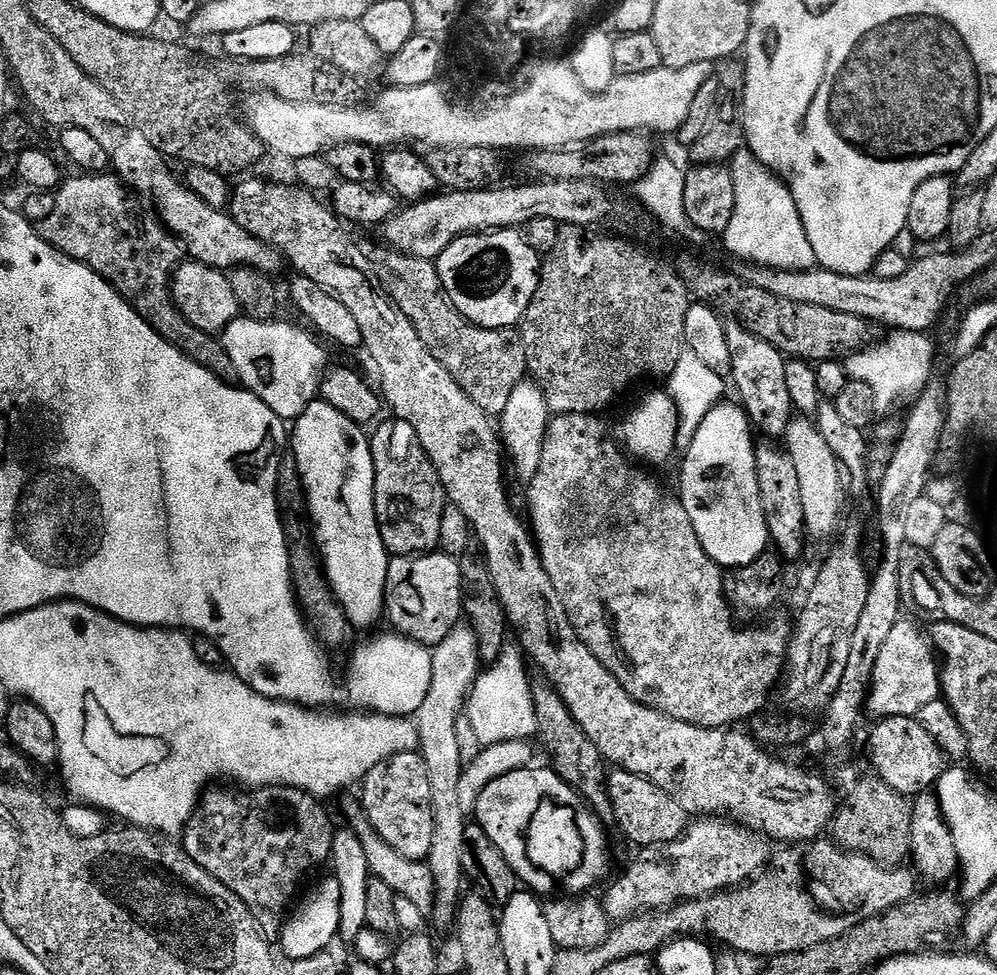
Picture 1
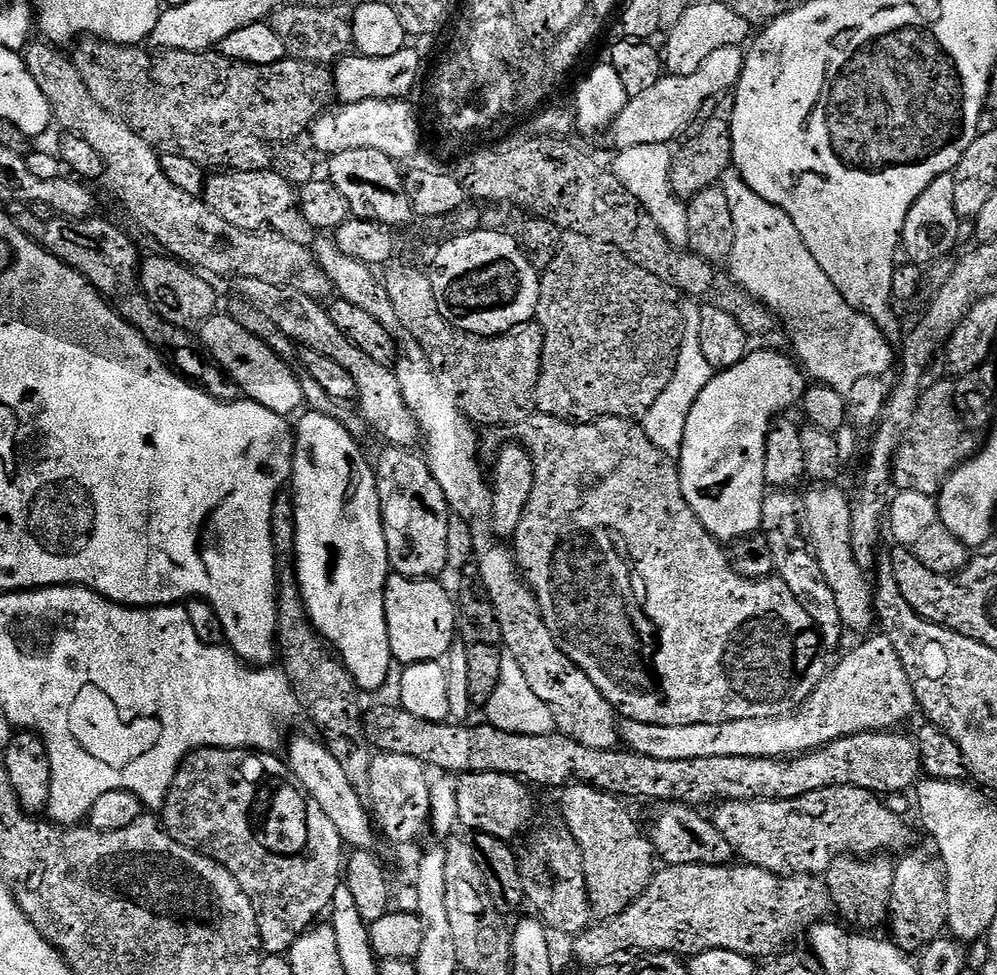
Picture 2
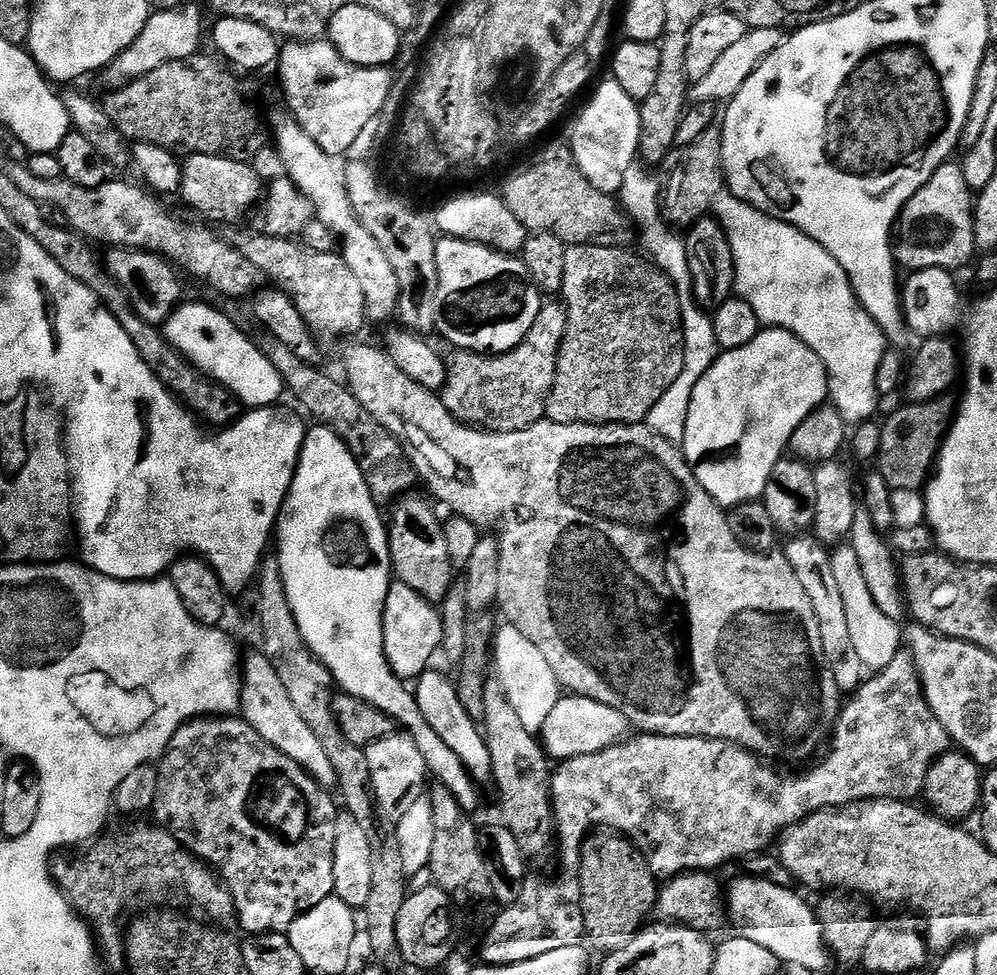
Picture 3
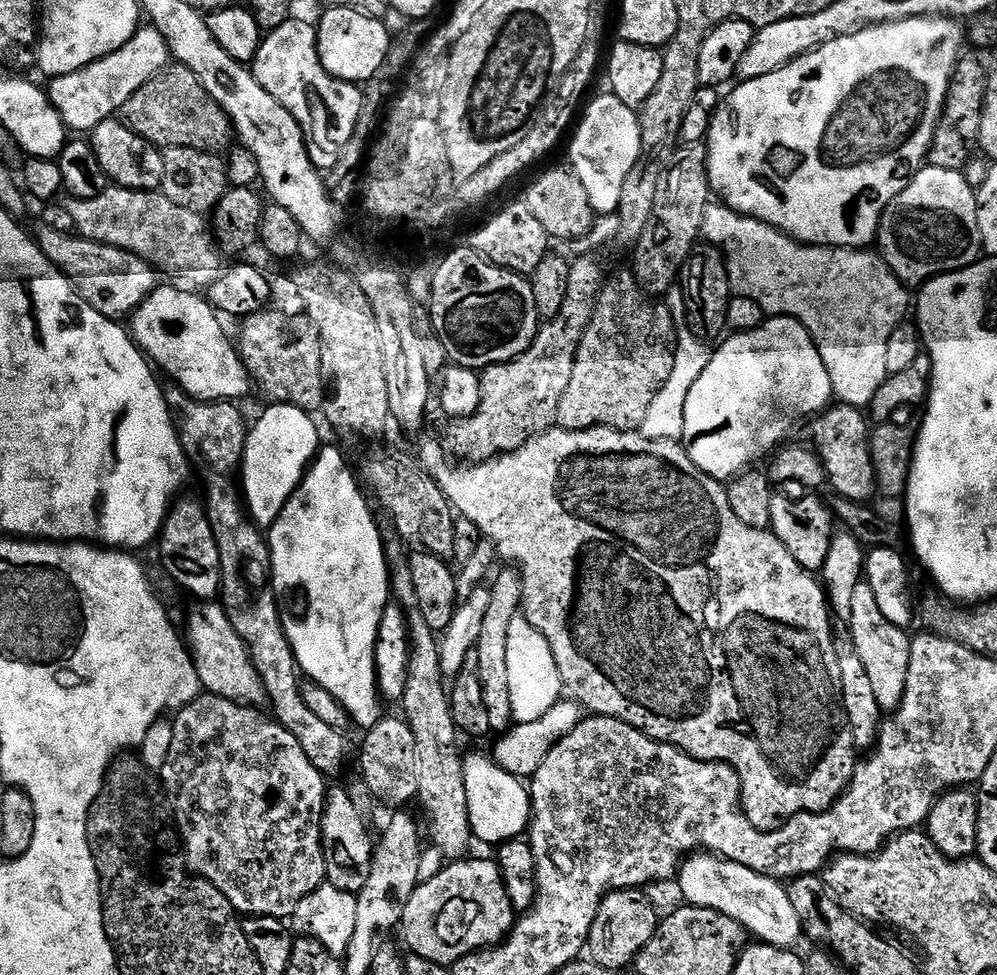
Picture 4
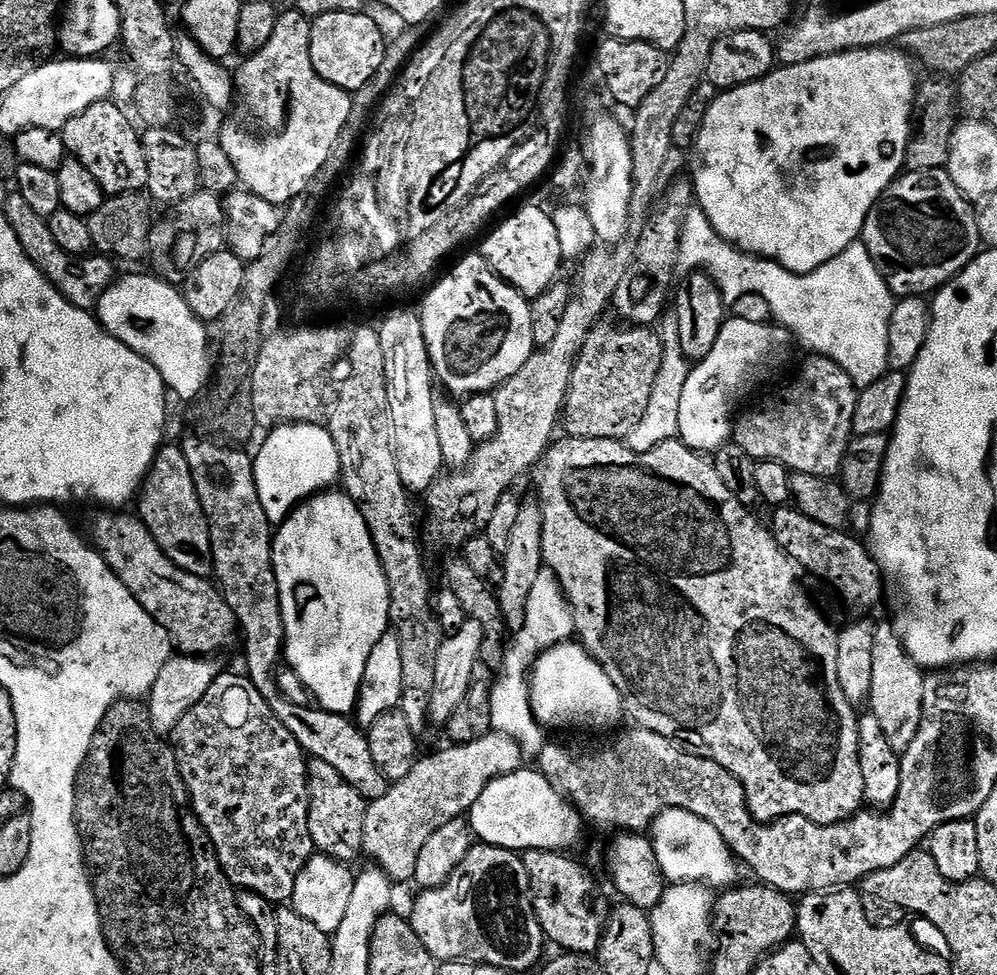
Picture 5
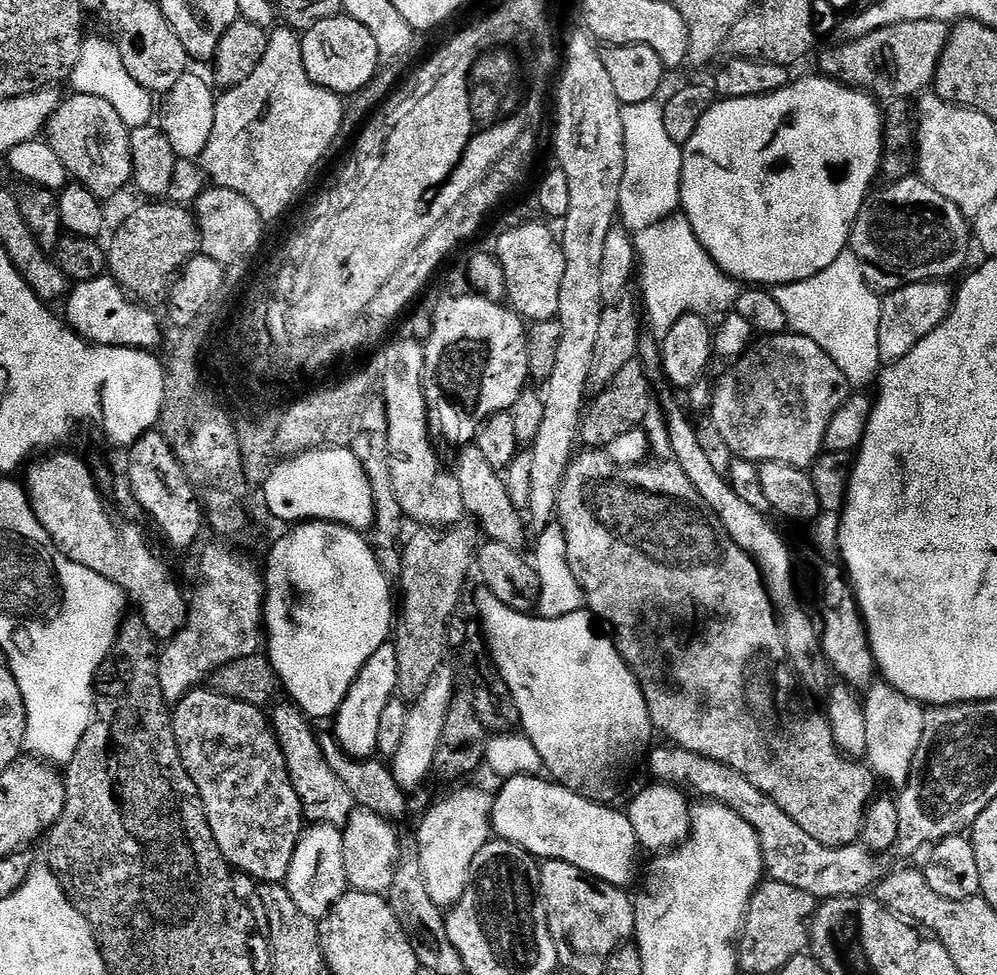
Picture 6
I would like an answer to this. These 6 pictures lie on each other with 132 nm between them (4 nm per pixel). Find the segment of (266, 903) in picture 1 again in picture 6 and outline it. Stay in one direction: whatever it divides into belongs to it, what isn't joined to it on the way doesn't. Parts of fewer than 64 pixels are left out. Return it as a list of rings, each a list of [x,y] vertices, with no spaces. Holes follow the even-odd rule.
[[[201,686],[175,701],[172,725],[182,762],[198,786],[208,825],[229,865],[260,884],[284,882],[306,821],[265,709]]]

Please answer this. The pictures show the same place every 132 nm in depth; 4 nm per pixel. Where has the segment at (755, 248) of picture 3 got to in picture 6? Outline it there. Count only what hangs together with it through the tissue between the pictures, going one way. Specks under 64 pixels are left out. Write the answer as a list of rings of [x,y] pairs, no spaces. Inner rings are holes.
[[[667,216],[662,222],[654,222],[654,226],[646,226],[646,230],[635,233],[634,243],[644,306],[648,310],[646,320],[652,323],[650,332],[657,340],[663,342],[666,334],[670,334],[670,326],[691,312],[713,318],[735,309],[742,291],[741,281],[720,269],[696,236],[687,216]],[[846,250],[838,254],[838,258],[814,278],[779,285],[774,295],[782,310],[786,310],[789,329],[814,338],[814,342],[818,342],[818,346],[822,346],[822,350],[826,350],[826,354],[838,362],[849,385],[864,390],[867,384],[877,383],[882,371],[878,348],[882,300],[855,252]]]

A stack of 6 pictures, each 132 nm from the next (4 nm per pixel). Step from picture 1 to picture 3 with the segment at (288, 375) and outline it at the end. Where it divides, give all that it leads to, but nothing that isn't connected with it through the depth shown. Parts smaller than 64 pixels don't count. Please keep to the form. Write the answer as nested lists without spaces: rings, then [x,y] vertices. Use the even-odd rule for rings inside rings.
[[[203,302],[181,303],[162,325],[165,338],[199,372],[230,389],[241,405],[252,410],[279,405],[280,395],[285,395],[286,389],[278,370],[274,370],[274,362],[266,358],[255,339],[251,340],[241,330],[226,314]]]

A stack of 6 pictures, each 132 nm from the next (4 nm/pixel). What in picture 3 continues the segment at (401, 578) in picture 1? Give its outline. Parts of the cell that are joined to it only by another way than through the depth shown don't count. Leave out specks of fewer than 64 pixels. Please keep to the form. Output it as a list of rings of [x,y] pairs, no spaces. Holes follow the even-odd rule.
[[[393,582],[388,588],[386,594],[386,602],[384,603],[384,617],[382,618],[382,642],[384,643],[384,653],[386,654],[386,662],[390,666],[390,670],[397,676],[399,680],[405,682],[415,682],[419,680],[423,672],[429,671],[432,659],[437,658],[441,651],[443,642],[443,626],[441,618],[441,609],[435,603],[426,598],[422,598],[422,594],[418,594],[418,590],[410,590],[410,586],[399,582]]]

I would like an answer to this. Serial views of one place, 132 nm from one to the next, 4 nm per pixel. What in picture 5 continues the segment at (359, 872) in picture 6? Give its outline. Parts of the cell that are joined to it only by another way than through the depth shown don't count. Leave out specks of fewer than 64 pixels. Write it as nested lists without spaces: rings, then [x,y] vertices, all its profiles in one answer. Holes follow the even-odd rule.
[[[489,732],[486,738],[478,738],[478,742],[470,742],[469,744],[452,744],[441,750],[437,756],[421,755],[415,766],[410,770],[410,774],[406,778],[395,781],[386,790],[386,794],[382,794],[382,798],[371,801],[364,809],[364,850],[363,855],[369,856],[377,867],[381,867],[387,874],[388,879],[393,883],[413,881],[417,872],[418,854],[422,854],[422,846],[426,846],[426,842],[430,842],[430,834],[434,834],[442,826],[446,826],[446,822],[461,819],[465,814],[472,811],[474,802],[478,802],[478,794],[482,794],[482,790],[486,790],[486,786],[490,786],[490,782],[494,782],[499,776],[511,776],[513,772],[521,771],[522,753],[519,744],[514,743],[508,736],[502,735],[500,732]]]

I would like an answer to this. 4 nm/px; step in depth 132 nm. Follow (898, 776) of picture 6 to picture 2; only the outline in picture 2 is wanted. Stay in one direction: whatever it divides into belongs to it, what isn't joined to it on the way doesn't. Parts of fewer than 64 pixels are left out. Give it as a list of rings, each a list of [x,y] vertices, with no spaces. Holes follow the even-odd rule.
[[[836,486],[812,487],[814,488],[809,492],[803,493],[807,517],[810,520],[810,538],[818,563],[822,566],[822,573],[826,576],[826,582],[833,588],[841,622],[849,633],[871,633],[878,620],[874,607],[874,584],[869,573],[858,566],[854,550],[850,546],[850,514],[853,501],[849,493],[847,496],[842,489],[832,488]]]

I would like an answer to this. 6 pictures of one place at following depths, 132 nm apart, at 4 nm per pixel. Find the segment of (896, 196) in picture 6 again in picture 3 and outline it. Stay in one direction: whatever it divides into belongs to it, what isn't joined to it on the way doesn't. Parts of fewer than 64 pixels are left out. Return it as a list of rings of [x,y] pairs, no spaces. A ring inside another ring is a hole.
[[[943,164],[910,198],[910,202],[900,212],[894,229],[894,255],[901,269],[921,272],[927,268],[947,268],[957,270],[972,255],[977,255],[974,234],[974,192],[968,187],[960,164]]]

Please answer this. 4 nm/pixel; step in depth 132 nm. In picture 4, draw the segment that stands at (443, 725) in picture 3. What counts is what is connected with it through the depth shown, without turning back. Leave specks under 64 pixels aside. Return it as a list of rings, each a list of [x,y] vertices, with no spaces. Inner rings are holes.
[[[472,752],[463,757],[466,802],[473,837],[484,844],[499,846],[506,840],[523,837],[529,831],[532,819],[532,798],[525,781],[498,767],[488,755]]]

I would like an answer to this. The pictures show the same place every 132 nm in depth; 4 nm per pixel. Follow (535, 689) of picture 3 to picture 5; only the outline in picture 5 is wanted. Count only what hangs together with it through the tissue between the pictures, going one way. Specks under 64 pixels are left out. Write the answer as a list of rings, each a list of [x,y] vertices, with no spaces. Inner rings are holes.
[[[545,566],[538,578],[534,581],[534,587],[530,590],[530,602],[526,602],[524,611],[524,624],[515,629],[513,638],[507,645],[504,653],[504,667],[495,677],[492,693],[490,694],[490,714],[492,715],[492,731],[500,732],[519,744],[520,751],[525,757],[539,757],[540,751],[545,746],[545,729],[541,727],[532,713],[531,694],[529,692],[529,679],[533,664],[546,650],[550,650],[556,644],[562,644],[573,639],[576,623],[572,617],[572,608],[564,592],[560,589],[560,583],[556,574]]]

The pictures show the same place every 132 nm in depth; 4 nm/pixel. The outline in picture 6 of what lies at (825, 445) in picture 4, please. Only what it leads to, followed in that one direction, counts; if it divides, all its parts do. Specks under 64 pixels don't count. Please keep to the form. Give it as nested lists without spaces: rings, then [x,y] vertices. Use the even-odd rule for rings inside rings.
[[[794,331],[780,332],[777,336],[764,336],[757,339],[736,364],[716,384],[716,393],[712,396],[712,416],[710,423],[723,435],[733,457],[753,460],[755,464],[766,462],[786,462],[786,466],[811,469],[812,463],[824,451],[824,439],[830,420],[846,402],[850,394],[850,385],[846,374],[814,342],[814,338],[803,336]]]

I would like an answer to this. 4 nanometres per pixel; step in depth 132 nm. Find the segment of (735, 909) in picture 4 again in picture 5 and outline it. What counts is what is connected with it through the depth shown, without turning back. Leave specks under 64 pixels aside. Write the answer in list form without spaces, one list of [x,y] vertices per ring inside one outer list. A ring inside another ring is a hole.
[[[667,808],[652,822],[650,839],[665,881],[672,884],[703,884],[713,890],[724,890],[737,883],[737,861],[732,849],[722,834],[718,834],[710,822],[698,818],[698,814],[690,814],[690,810],[681,808]]]

